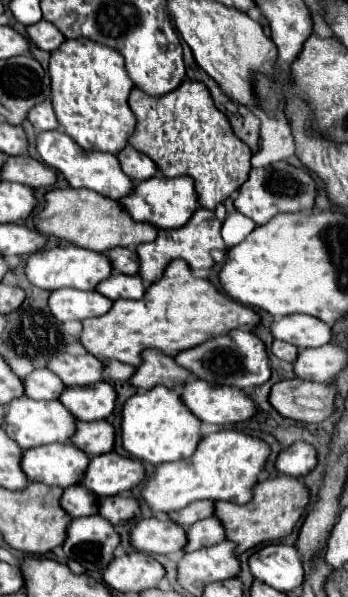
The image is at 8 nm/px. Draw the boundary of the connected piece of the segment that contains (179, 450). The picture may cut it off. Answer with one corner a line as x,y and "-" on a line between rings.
166,386
134,394
122,408
122,444
138,460
150,464
190,458
200,442
200,420
186,408
184,400

